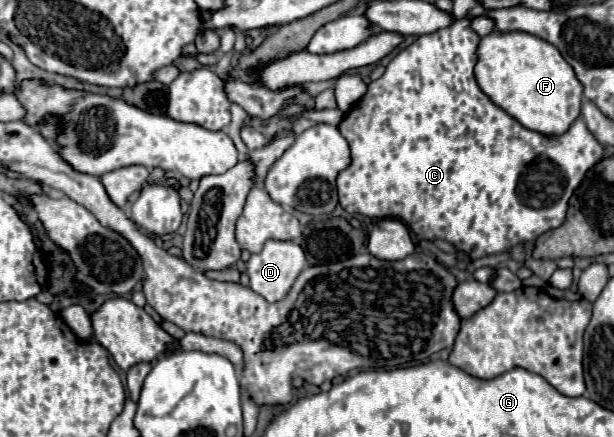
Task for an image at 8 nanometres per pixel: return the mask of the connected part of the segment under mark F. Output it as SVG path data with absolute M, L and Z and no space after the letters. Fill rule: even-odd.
M491 32L479 42L479 62L475 66L479 88L507 114L511 114L525 128L559 136L581 114L583 84L577 80L573 68L565 62L561 52L527 32Z

